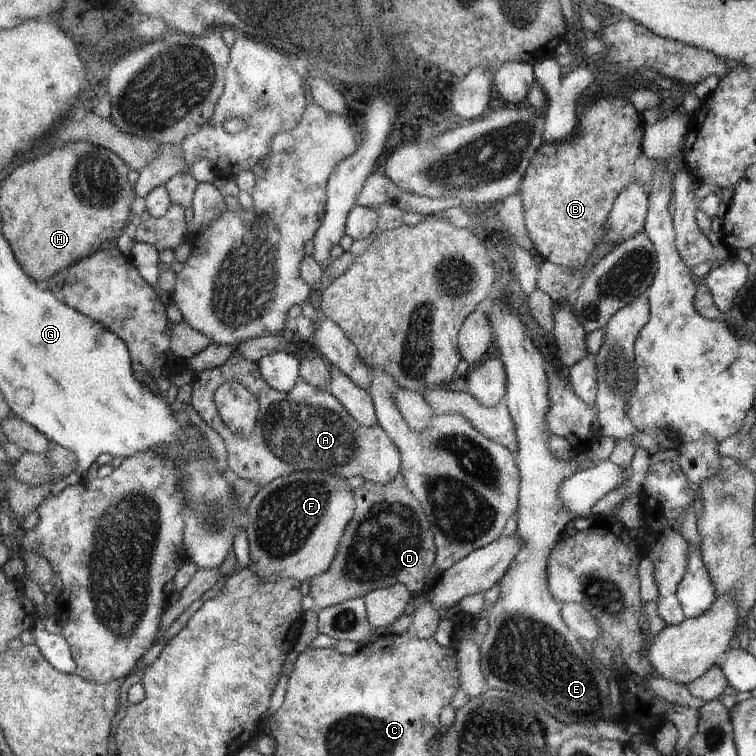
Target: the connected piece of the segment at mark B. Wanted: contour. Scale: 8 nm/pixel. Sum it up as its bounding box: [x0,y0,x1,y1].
[520,98,656,270]

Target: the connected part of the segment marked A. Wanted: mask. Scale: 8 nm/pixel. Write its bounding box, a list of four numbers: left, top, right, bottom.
[191,352,402,486]

